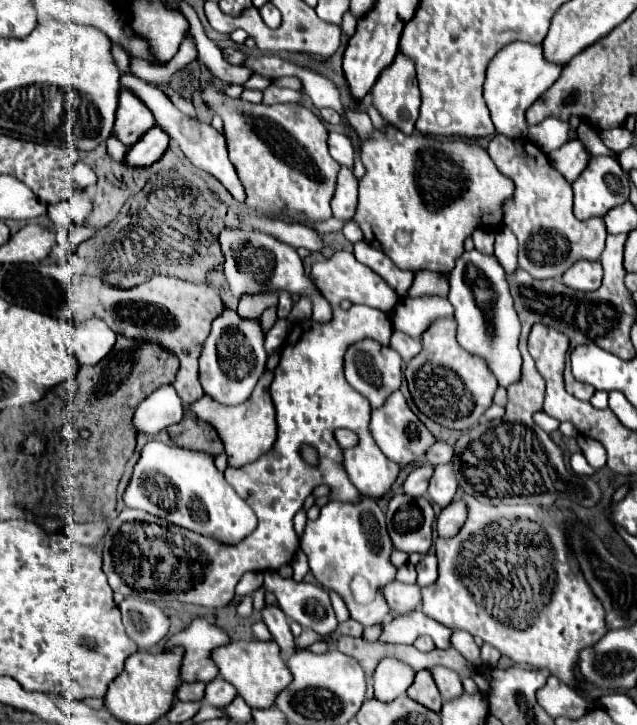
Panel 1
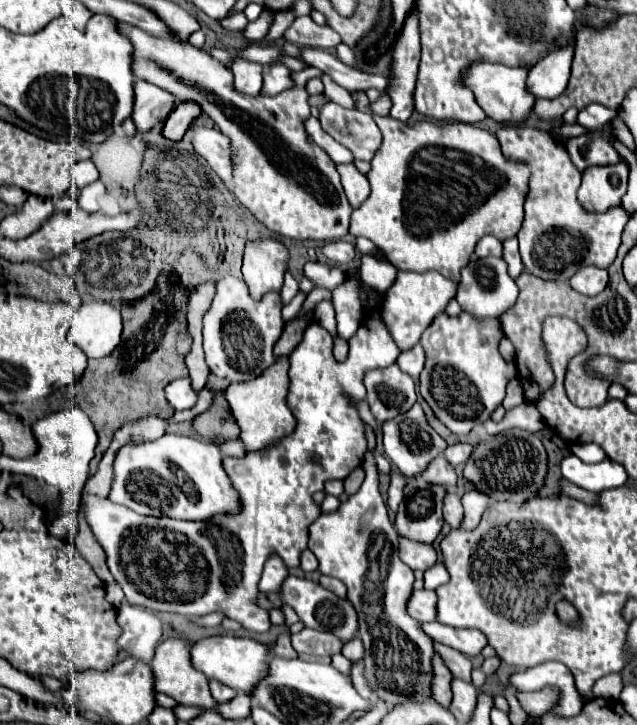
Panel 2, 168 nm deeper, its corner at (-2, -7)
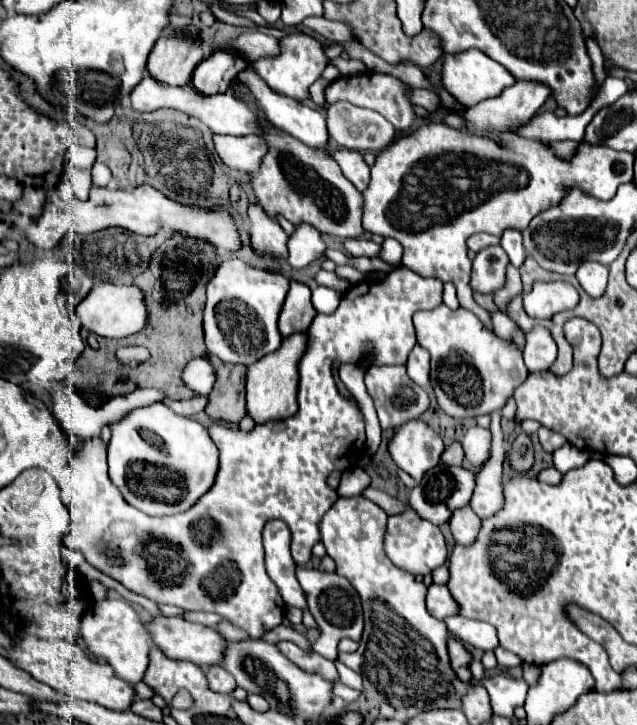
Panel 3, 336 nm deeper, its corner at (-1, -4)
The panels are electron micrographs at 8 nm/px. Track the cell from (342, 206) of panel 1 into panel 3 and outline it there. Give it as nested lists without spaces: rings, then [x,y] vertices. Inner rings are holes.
[[[340,148],[332,154],[332,158],[338,162],[342,174],[362,192],[370,180],[370,166],[364,162],[362,154],[356,150]]]

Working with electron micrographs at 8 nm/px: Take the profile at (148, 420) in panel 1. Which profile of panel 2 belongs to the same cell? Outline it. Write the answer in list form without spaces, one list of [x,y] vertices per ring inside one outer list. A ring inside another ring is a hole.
[[[189,377],[185,379],[177,379],[175,383],[169,383],[165,387],[165,397],[167,397],[167,403],[175,409],[175,411],[185,411],[185,409],[191,409],[197,401],[197,393],[191,389],[191,383],[189,383]]]

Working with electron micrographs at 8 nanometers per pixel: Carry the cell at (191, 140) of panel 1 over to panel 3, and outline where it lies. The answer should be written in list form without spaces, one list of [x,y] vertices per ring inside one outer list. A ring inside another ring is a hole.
[[[214,136],[216,152],[222,162],[234,170],[256,172],[262,158],[268,154],[268,144],[262,136]]]

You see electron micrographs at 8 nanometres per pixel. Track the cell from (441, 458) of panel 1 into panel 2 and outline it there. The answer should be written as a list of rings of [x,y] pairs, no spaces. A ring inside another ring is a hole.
[[[455,443],[455,445],[449,445],[445,451],[443,451],[443,457],[453,465],[453,467],[457,467],[457,465],[461,465],[461,463],[465,463],[467,461],[467,457],[471,455],[471,445],[467,445],[467,443]]]

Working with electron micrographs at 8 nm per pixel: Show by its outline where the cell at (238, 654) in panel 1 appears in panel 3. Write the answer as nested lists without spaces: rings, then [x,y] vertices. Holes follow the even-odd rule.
[[[154,616],[150,622],[146,622],[146,630],[152,638],[152,642],[170,658],[174,660],[190,660],[202,668],[210,664],[220,664],[222,652],[224,652],[224,638],[208,626],[186,622],[182,616]]]

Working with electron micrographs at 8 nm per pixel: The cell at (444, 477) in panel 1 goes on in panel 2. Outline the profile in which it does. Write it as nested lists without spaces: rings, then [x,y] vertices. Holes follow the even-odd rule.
[[[447,489],[447,495],[443,499],[443,519],[451,525],[451,529],[457,529],[457,525],[463,519],[463,505],[461,505],[461,497]]]

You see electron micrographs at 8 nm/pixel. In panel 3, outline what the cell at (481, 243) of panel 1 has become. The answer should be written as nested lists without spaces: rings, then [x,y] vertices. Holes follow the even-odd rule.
[[[474,234],[468,238],[468,248],[472,252],[480,252],[482,248],[488,248],[490,244],[500,244],[500,238],[492,234]]]

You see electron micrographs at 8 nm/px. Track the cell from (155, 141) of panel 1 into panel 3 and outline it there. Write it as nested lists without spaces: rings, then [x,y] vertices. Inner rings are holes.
[[[218,48],[212,52],[208,58],[204,58],[198,68],[194,70],[192,84],[200,92],[226,92],[230,88],[232,78],[242,72],[250,62],[242,58],[234,58],[236,50],[234,48]]]

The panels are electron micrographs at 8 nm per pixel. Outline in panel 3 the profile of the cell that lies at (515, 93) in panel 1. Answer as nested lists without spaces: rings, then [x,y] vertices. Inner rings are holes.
[[[474,48],[466,50],[466,52],[458,52],[458,54],[444,54],[440,80],[442,80],[444,88],[464,106],[474,106],[480,100],[500,96],[500,92],[504,88],[508,88],[516,82],[514,76],[510,76],[510,72],[502,64],[498,64],[496,60],[492,60],[490,56],[486,56],[484,52],[474,50]]]

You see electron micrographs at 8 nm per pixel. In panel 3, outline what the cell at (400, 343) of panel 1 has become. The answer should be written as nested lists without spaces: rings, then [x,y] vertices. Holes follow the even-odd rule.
[[[414,346],[406,362],[408,376],[422,388],[430,386],[430,354],[422,346]]]

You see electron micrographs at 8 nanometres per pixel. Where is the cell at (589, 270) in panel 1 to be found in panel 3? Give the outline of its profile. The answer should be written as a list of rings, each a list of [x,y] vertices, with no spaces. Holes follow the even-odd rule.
[[[584,262],[578,272],[576,278],[580,282],[580,286],[592,296],[592,298],[600,298],[606,290],[608,284],[608,268],[602,266],[600,262]]]

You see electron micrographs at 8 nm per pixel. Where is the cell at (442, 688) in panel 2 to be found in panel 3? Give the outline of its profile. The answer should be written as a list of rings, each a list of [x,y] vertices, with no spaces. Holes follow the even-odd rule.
[[[450,636],[450,640],[448,640],[448,652],[450,652],[452,668],[454,668],[454,672],[458,672],[458,678],[460,680],[472,680],[472,672],[470,672],[472,654],[462,646],[462,642]]]

